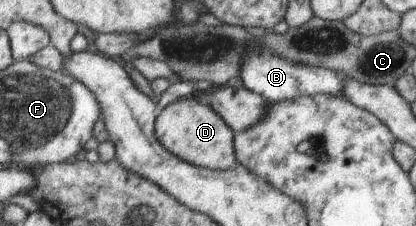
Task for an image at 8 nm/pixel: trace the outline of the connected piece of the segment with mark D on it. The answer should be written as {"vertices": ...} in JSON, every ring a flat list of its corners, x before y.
{"vertices":[[179,98,159,111,156,135,168,151,183,161,217,171,234,169,238,164,234,130,209,105,189,98]]}

